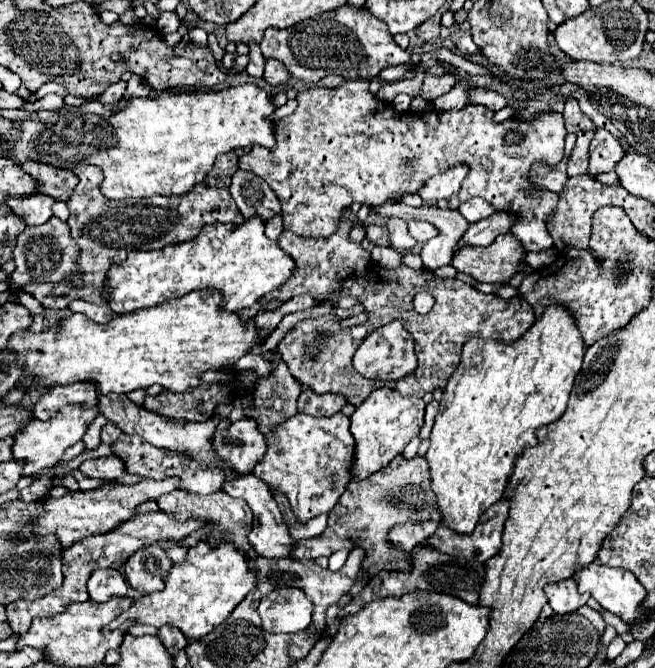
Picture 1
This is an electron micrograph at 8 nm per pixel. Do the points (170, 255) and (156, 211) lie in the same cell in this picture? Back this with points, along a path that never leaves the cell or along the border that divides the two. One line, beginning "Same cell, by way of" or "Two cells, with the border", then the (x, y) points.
Two cells, with the border (116, 265), (124, 262), (131, 251), (161, 250), (170, 244), (188, 242), (188, 240), (193, 240), (198, 236), (206, 225), (217, 223)

